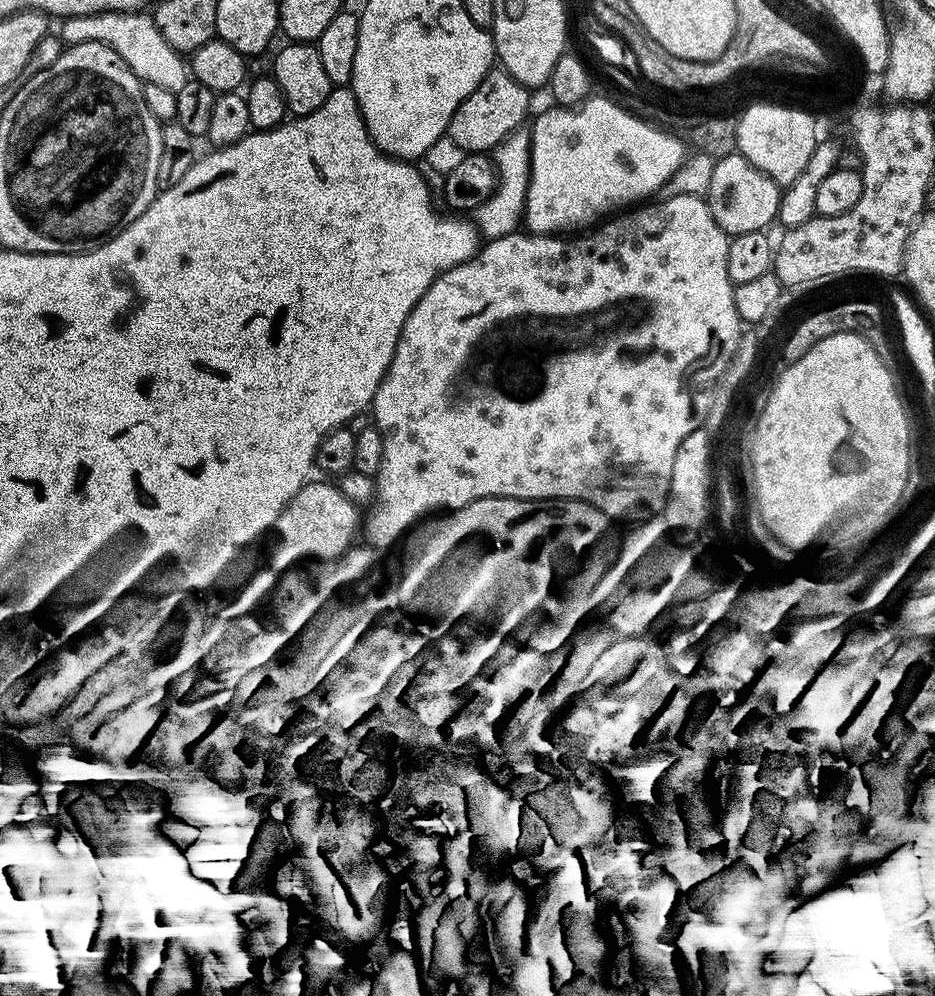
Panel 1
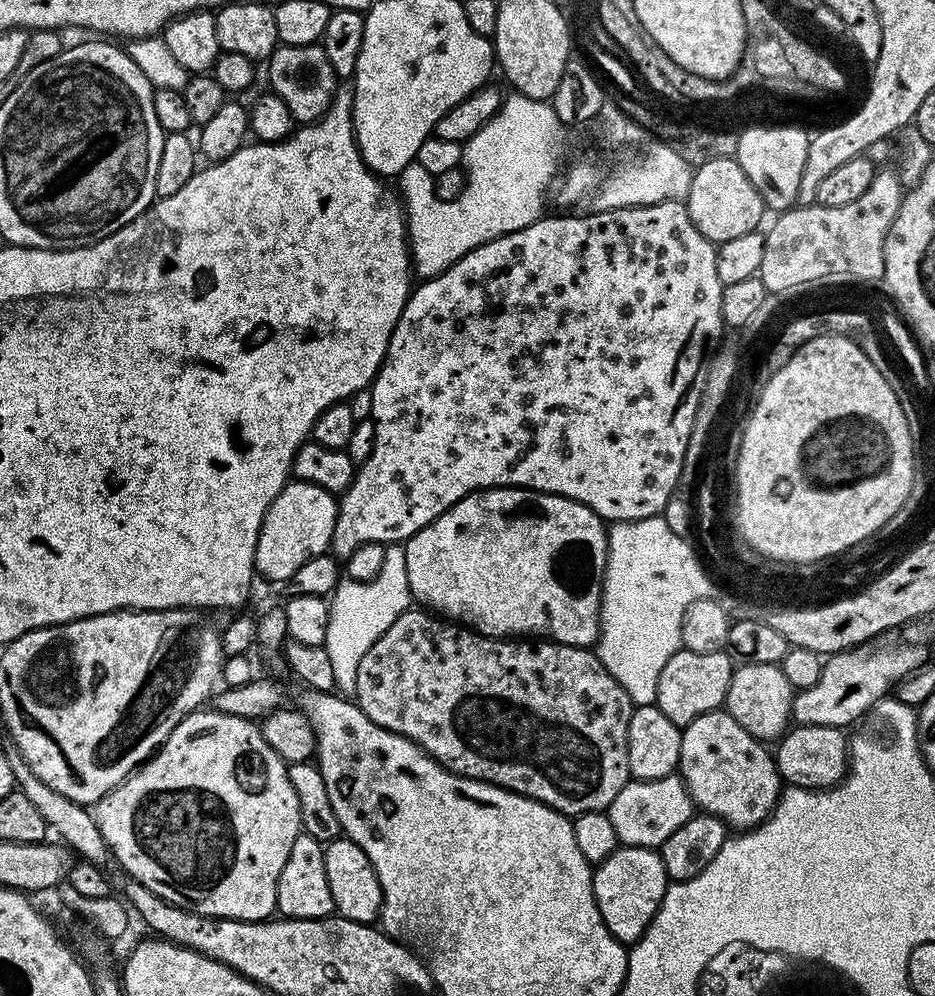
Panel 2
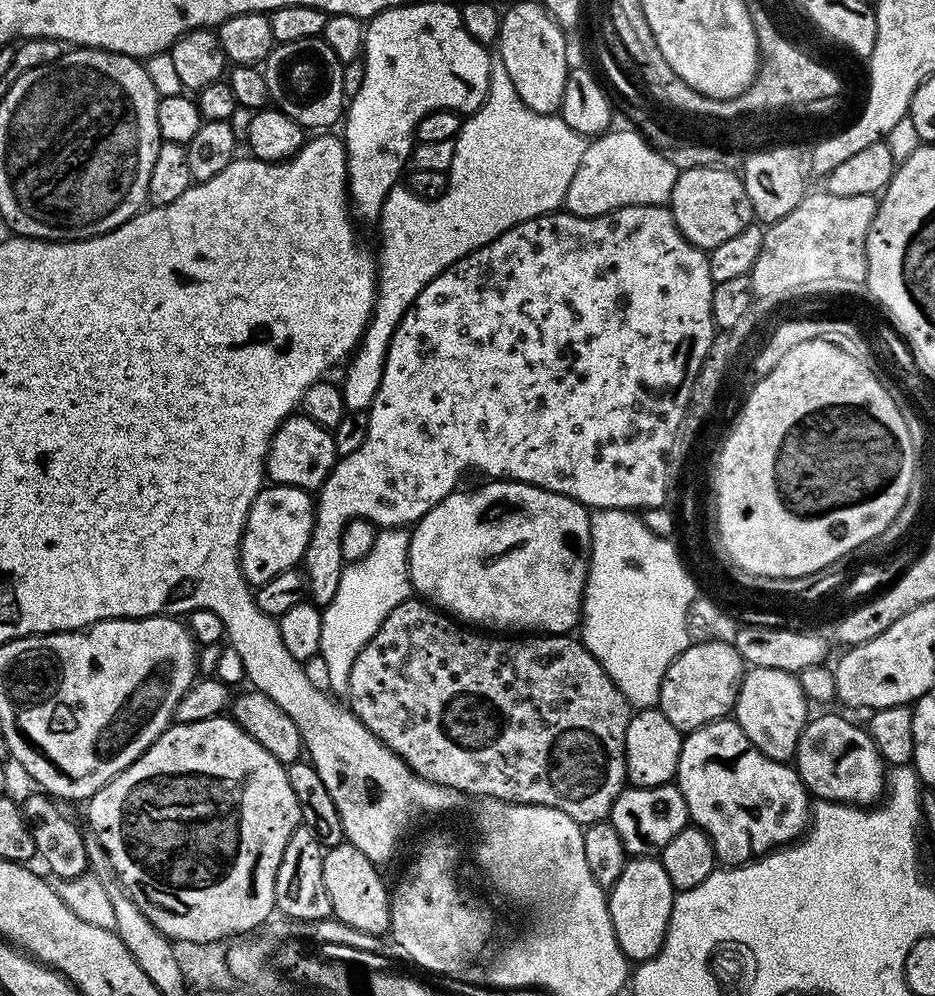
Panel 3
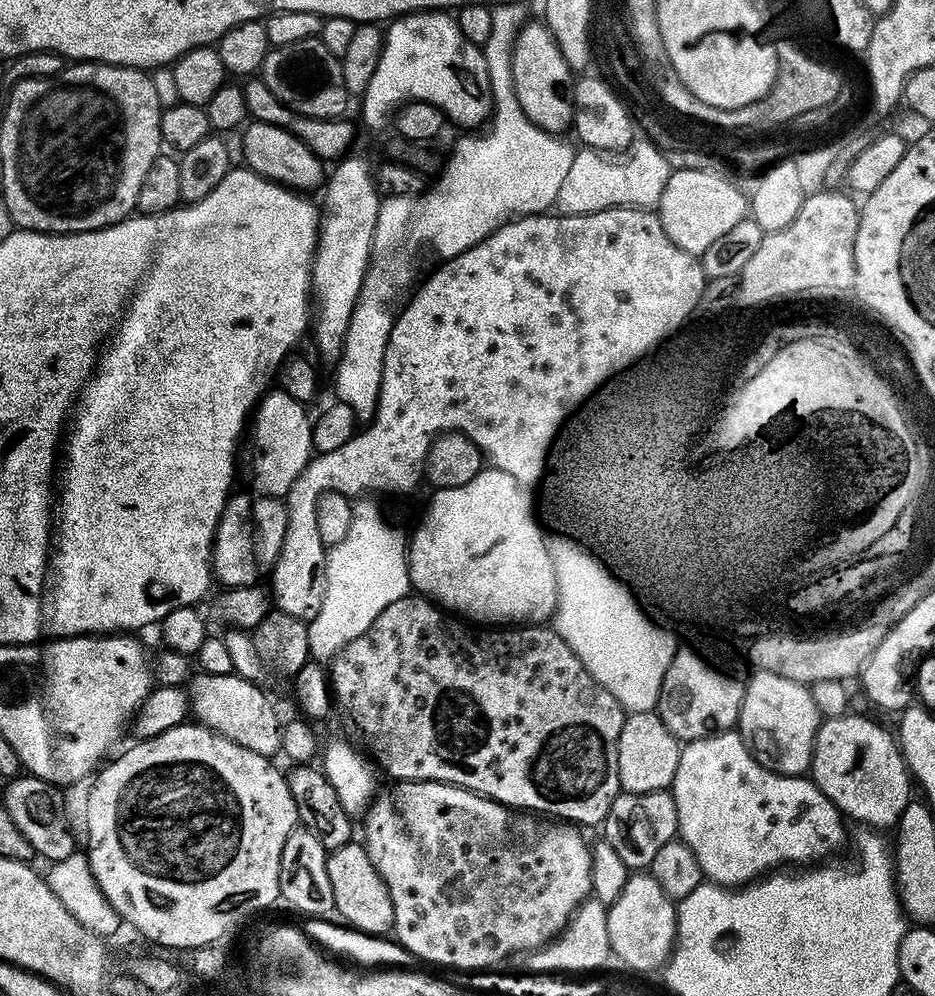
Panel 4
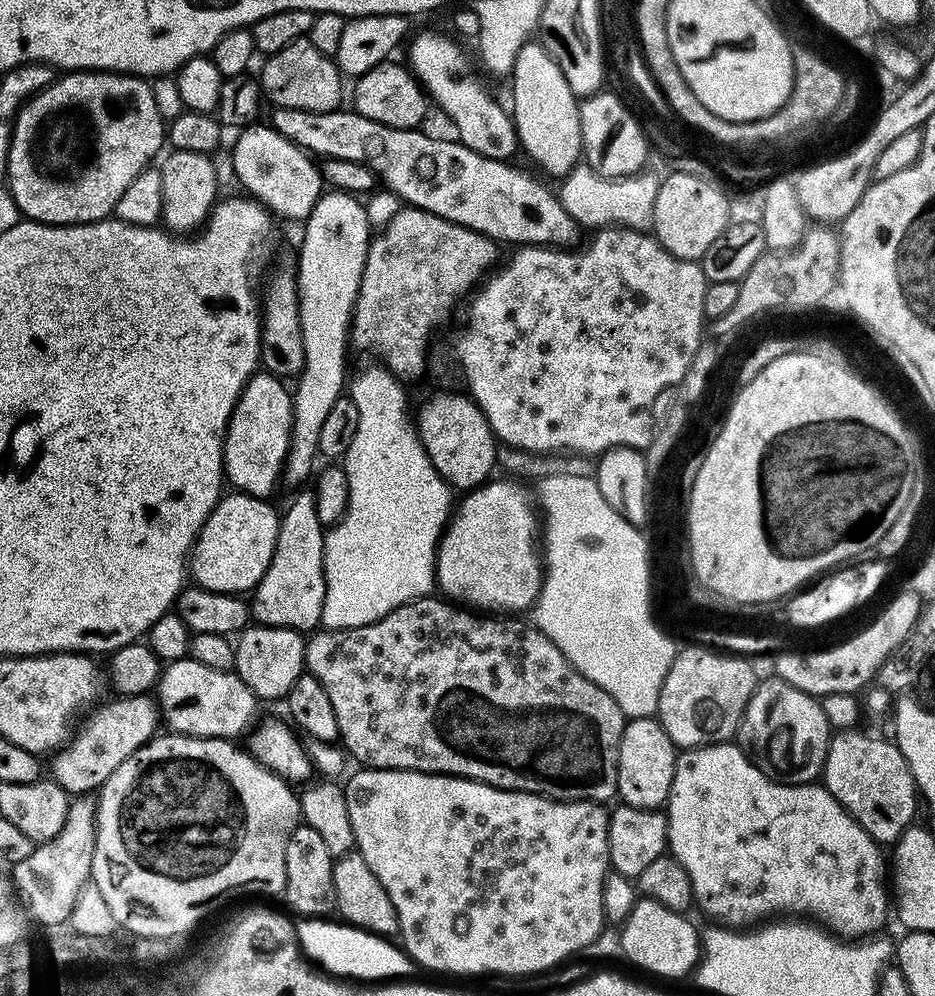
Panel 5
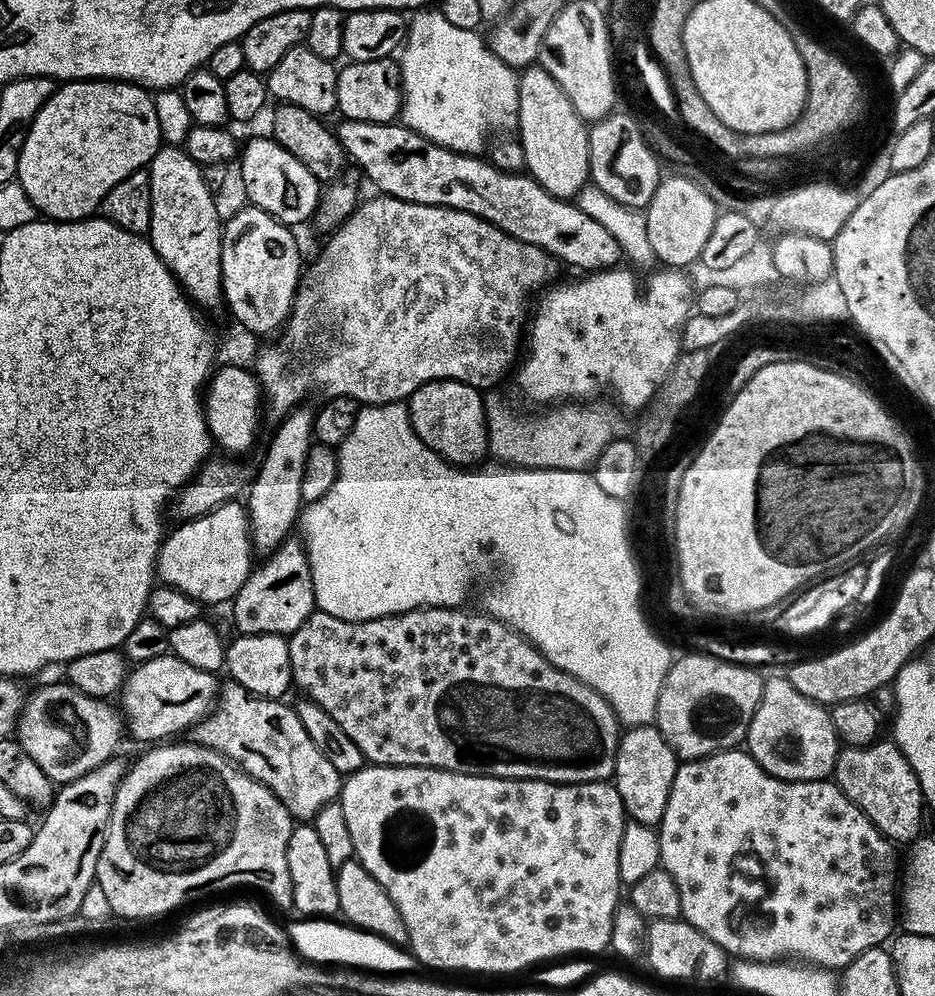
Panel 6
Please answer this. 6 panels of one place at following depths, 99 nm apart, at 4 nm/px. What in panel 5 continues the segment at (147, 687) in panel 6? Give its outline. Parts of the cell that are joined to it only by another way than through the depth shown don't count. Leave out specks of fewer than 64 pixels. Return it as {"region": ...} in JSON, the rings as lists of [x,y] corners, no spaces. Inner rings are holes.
{"region":[[[191,658],[163,665],[154,687],[154,699],[160,709],[163,723],[169,724],[172,727],[169,729],[181,736],[232,740],[237,738],[236,736],[243,737],[258,720],[258,697],[235,671],[215,669],[214,666],[204,665]]]}

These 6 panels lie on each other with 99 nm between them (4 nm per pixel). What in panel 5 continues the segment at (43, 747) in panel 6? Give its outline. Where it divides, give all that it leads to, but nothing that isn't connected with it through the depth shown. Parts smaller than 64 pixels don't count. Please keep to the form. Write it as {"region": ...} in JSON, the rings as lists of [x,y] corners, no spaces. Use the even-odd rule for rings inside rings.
{"region":[[[151,695],[113,699],[109,704],[101,703],[93,707],[83,717],[84,725],[81,728],[79,725],[68,743],[51,757],[51,779],[73,797],[95,793],[106,782],[106,778],[110,778],[110,774],[114,774],[114,770],[118,770],[118,766],[122,766],[122,762],[134,754],[134,750],[157,735],[156,727],[161,727],[160,709]]]}

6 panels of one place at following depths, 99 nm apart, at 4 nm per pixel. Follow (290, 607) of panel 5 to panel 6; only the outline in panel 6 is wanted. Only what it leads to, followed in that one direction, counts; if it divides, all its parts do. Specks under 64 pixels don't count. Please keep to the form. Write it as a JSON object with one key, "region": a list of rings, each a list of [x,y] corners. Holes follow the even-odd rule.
{"region":[[[289,538],[267,557],[264,565],[253,567],[242,590],[230,601],[235,631],[240,634],[274,634],[285,638],[292,635],[310,614],[317,611],[314,582],[308,565],[308,551],[300,538]]]}

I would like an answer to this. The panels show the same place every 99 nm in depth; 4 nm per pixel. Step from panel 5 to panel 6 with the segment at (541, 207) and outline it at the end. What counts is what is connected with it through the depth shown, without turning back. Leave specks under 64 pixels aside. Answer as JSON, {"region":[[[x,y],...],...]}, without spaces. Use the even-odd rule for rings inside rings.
{"region":[[[341,119],[339,123],[340,125],[335,125],[334,131],[336,137],[340,139],[347,159],[351,163],[353,160],[368,175],[368,180],[376,187],[377,193],[402,198],[406,202],[466,210],[498,226],[506,234],[530,246],[538,246],[546,250],[551,256],[556,257],[561,265],[569,264],[572,268],[584,268],[580,270],[585,273],[614,268],[621,263],[622,251],[614,234],[610,234],[609,230],[590,218],[589,214],[584,214],[576,202],[559,200],[557,196],[547,192],[541,184],[527,174],[504,172],[479,155],[468,156],[464,152],[455,152],[438,146],[422,134],[410,130],[403,122],[379,124],[378,122]]]}

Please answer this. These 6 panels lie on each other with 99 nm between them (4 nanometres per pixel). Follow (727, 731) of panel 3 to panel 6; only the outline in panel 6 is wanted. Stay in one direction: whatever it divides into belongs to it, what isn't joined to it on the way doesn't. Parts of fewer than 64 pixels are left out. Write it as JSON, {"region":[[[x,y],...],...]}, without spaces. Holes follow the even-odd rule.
{"region":[[[747,751],[715,752],[701,760],[685,760],[674,774],[674,786],[670,786],[670,802],[666,802],[666,814],[658,826],[660,833],[660,862],[674,878],[678,894],[682,894],[681,917],[694,930],[706,934],[729,957],[740,960],[776,962],[781,958],[795,958],[817,968],[842,970],[858,954],[871,948],[879,948],[898,928],[898,860],[897,845],[880,832],[878,826],[866,816],[854,801],[848,800],[839,785],[826,780],[779,780],[774,778]]]}

